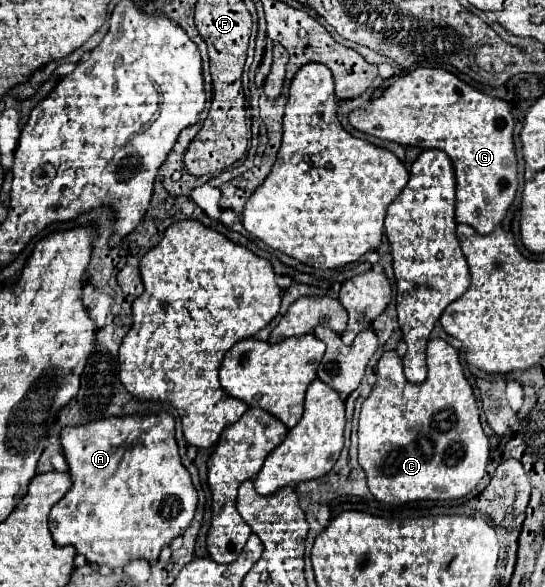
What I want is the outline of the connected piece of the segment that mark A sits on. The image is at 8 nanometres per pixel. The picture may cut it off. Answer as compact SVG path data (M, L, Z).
M170 414L116 416L64 428L60 444L72 486L50 512L56 546L72 544L90 564L120 568L136 558L156 562L160 550L190 526L198 496L180 462Z

